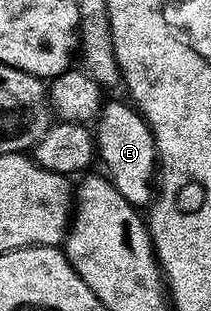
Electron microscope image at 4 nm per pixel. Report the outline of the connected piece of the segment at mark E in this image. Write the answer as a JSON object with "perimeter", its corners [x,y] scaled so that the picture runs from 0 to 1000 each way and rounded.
{"perimeter":[[[502,322],[450,379],[460,505],[498,527],[493,553],[517,585],[564,614],[564,627],[583,627],[602,653],[687,666],[735,630],[744,476],[725,424],[706,418],[706,399],[687,392],[682,376],[626,334],[578,325]]]}

